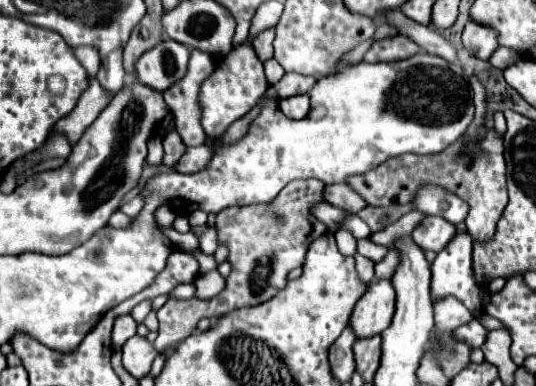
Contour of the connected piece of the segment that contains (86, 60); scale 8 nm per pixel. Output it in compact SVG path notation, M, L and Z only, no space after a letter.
M76 47L74 51L76 51L78 61L86 67L88 75L90 75L90 77L96 77L96 73L98 73L98 69L100 69L100 57L98 57L98 51L92 49L92 47Z

